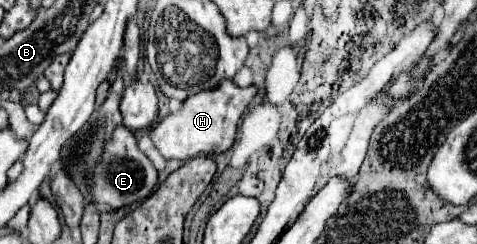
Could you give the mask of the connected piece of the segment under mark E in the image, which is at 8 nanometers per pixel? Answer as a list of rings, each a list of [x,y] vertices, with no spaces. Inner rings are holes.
[[[117,126],[113,138],[107,142],[99,166],[95,166],[95,182],[91,182],[91,198],[97,204],[107,204],[111,208],[131,206],[149,198],[159,182],[153,162],[137,148],[137,140],[131,130]]]

